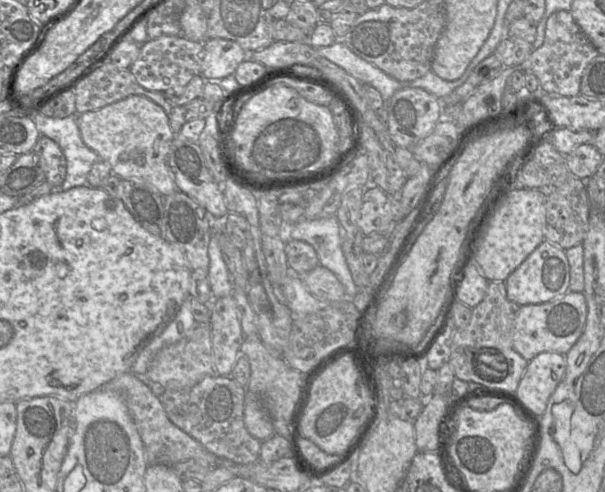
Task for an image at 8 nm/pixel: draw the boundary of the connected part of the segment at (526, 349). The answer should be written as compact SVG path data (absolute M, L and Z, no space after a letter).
M573 291L547 303L521 306L513 324L513 348L527 361L542 352L566 355L583 333L587 312L584 294Z

